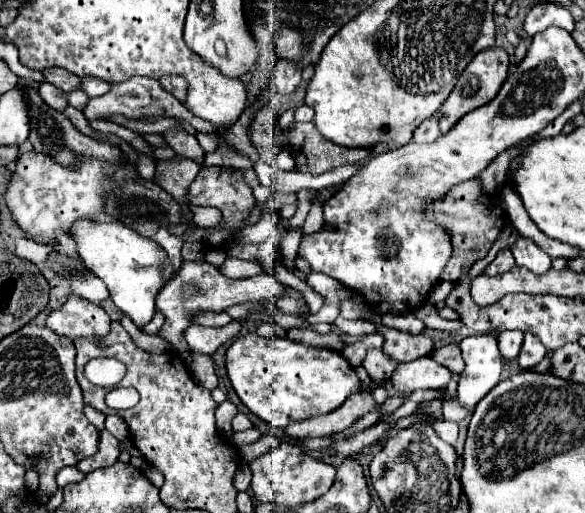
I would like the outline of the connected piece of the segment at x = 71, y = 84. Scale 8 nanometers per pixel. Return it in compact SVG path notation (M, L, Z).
M63 68L45 70L43 74L47 76L47 80L49 80L53 86L57 86L57 88L61 88L61 90L65 90L65 92L73 92L73 90L79 90L79 88L81 88L81 78L77 78L75 74L67 72L67 70L63 70Z

